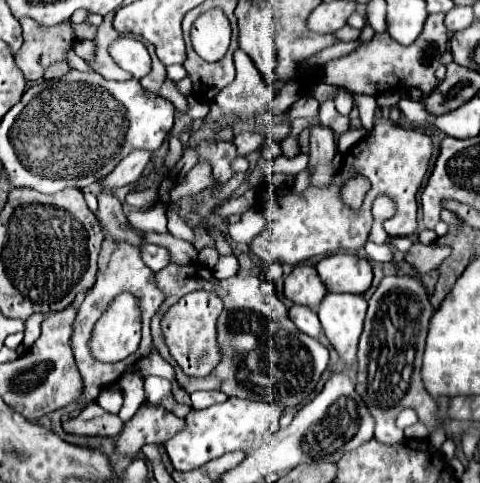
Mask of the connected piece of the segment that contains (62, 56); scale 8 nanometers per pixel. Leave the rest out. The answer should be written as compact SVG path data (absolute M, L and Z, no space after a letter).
M20 18L20 24L24 30L24 44L16 64L24 72L26 80L40 82L44 80L46 68L56 62L66 62L66 52L76 44L74 28L70 22L64 22L42 30L32 18Z

